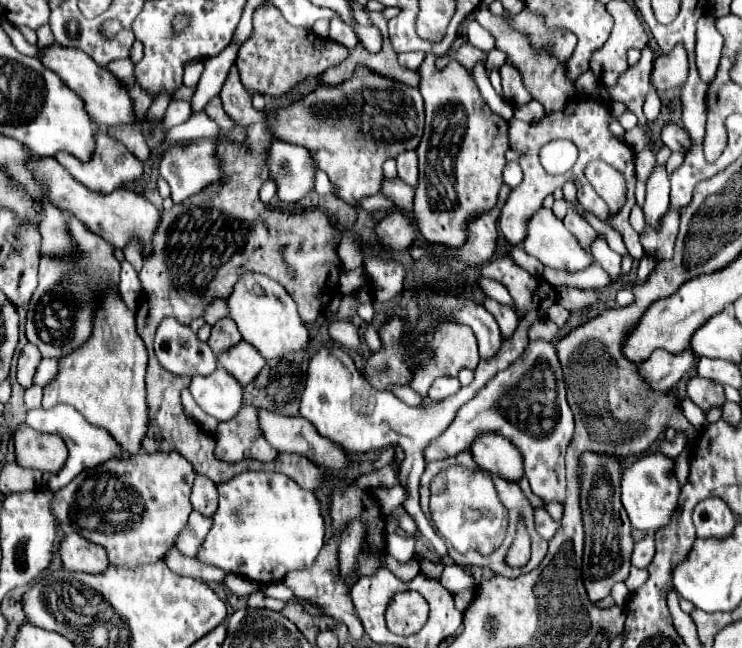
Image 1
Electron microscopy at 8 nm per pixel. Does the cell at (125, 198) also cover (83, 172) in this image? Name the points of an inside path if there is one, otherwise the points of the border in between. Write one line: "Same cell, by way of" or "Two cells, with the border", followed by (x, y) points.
Two cells, with the border (54, 158), (79, 183), (85, 185), (87, 189), (91, 189), (91, 191), (107, 194), (119, 187), (132, 187)

